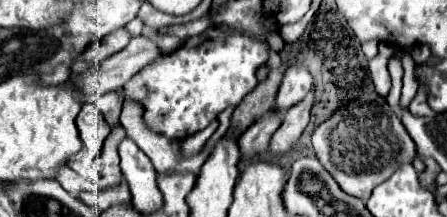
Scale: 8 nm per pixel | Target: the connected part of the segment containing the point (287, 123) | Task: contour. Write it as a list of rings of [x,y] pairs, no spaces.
[[[310,90],[302,102],[298,102],[288,112],[284,112],[282,126],[276,130],[276,134],[270,140],[270,150],[286,152],[296,144],[296,140],[300,138],[300,134],[304,132],[304,128],[310,120],[310,108],[314,104],[314,96],[316,96],[316,92]]]

